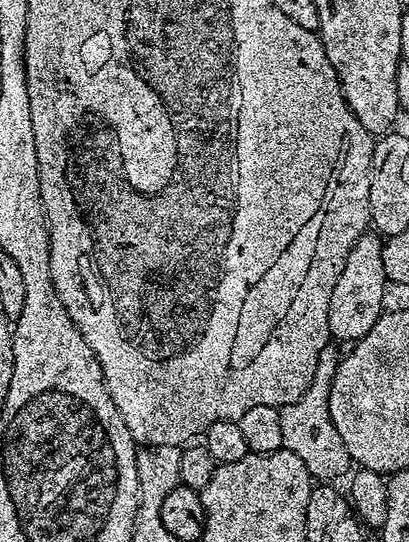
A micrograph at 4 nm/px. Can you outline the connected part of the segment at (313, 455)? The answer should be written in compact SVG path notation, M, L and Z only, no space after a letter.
M327 346L323 349L323 353L319 353L319 365L315 365L315 377L303 393L303 397L299 397L299 401L291 401L279 410L283 448L295 453L295 457L299 457L303 465L325 463L325 459L341 459L341 450L345 448L343 437L339 437L339 429L335 429L335 421L331 421L329 408L329 390L339 362L339 354L337 355L335 347Z

